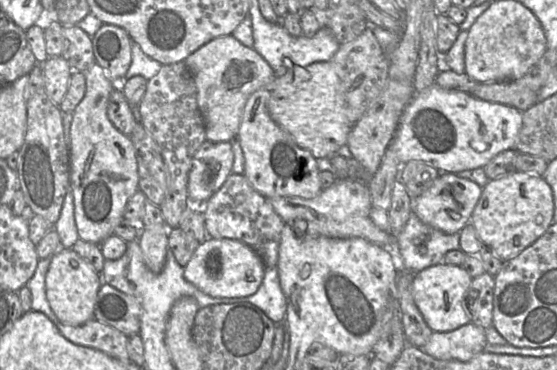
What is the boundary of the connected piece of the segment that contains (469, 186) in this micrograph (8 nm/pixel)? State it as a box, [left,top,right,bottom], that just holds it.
[412,173,482,234]

